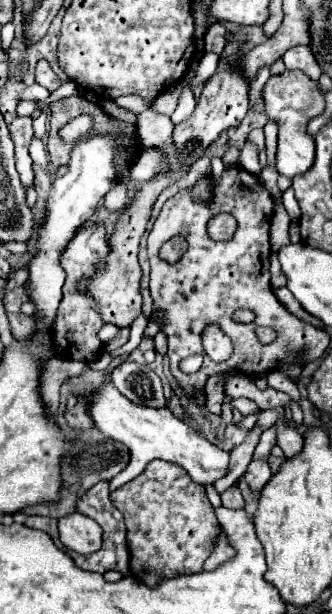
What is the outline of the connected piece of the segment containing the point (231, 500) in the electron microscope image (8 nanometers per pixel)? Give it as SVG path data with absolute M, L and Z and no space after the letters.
M238 484L230 486L220 498L222 498L222 506L224 506L224 508L242 508L242 506L244 506L244 498L242 498L242 494L240 494Z

